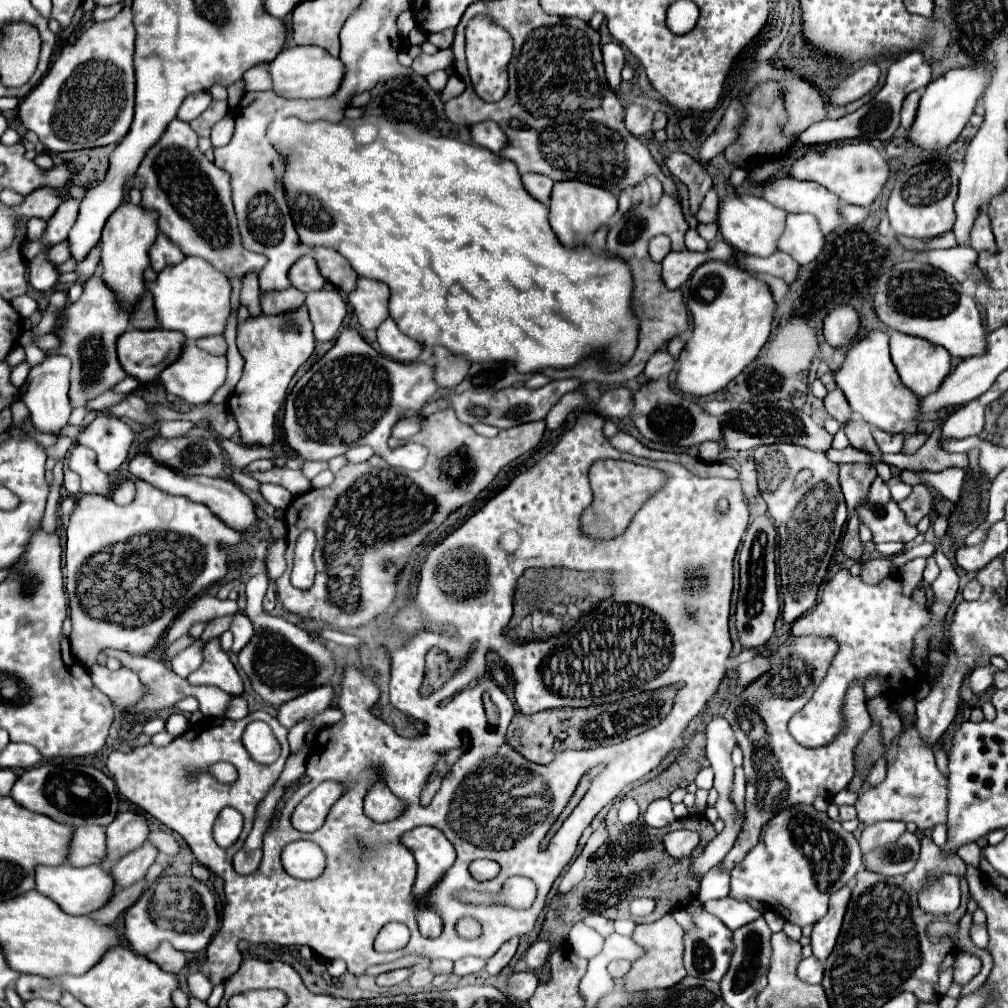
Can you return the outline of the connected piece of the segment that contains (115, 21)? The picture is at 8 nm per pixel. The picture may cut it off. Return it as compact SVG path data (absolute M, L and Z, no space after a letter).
M123 8L119 12L119 16L105 20L105 22L93 22L91 26L87 26L81 36L73 42L73 44L63 44L59 54L55 56L55 60L49 66L49 72L43 76L43 80L37 84L35 90L31 90L25 100L19 106L17 118L21 120L21 124L35 132L39 136L39 142L45 146L45 150L49 152L69 152L69 150L83 150L83 148L95 148L95 146L107 146L107 144L117 144L129 130L131 120L133 120L133 100L135 100L135 68L133 68L133 52L135 52L135 28L133 28L133 12L131 8Z

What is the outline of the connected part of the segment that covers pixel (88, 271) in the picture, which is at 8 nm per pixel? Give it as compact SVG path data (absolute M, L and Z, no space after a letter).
M97 244L97 246L93 248L93 252L91 252L83 262L79 262L79 264L77 264L75 272L77 272L83 280L85 280L85 278L91 278L91 276L95 274L95 270L97 270L99 256L101 256L101 244Z

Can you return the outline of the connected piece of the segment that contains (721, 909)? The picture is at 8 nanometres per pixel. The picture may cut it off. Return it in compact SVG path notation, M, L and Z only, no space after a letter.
M729 896L719 898L719 900L709 900L703 906L707 912L717 916L731 930L741 928L741 926L745 926L745 924L749 924L761 916L761 912L751 908L747 902L739 902L739 900L733 900Z

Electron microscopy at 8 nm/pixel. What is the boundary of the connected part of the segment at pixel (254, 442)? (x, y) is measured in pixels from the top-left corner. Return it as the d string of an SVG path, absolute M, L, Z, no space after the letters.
M295 310L295 312L279 314L279 316L261 314L257 318L249 318L239 326L237 348L245 360L245 368L243 368L243 376L237 382L235 392L233 392L233 396L237 398L237 406L227 406L227 408L239 426L239 438L243 444L247 444L247 446L271 446L277 440L275 416L285 402L289 382L291 382L293 374L297 372L297 368L313 354L313 348L315 348L311 320L309 320L305 310Z

